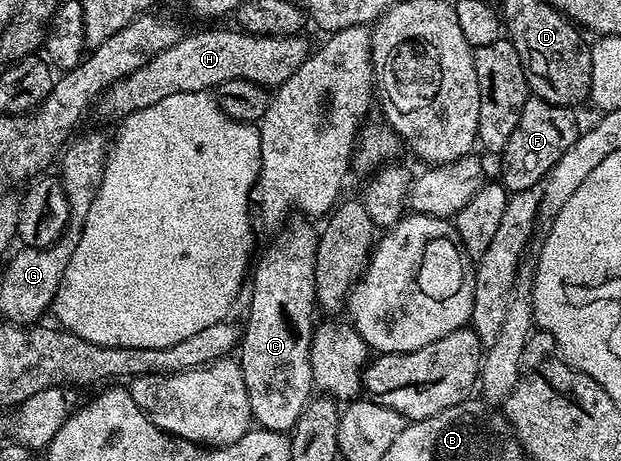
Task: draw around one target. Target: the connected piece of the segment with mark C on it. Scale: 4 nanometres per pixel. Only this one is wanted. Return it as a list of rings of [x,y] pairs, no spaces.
[[[300,215],[294,217],[275,234],[276,242],[265,251],[260,262],[257,265],[255,262],[250,277],[252,302],[248,305],[248,322],[243,322],[238,346],[253,422],[275,433],[294,429],[314,393],[310,347],[314,328],[312,312],[318,309],[314,283],[318,233],[315,228],[312,230],[308,222],[311,220]]]

